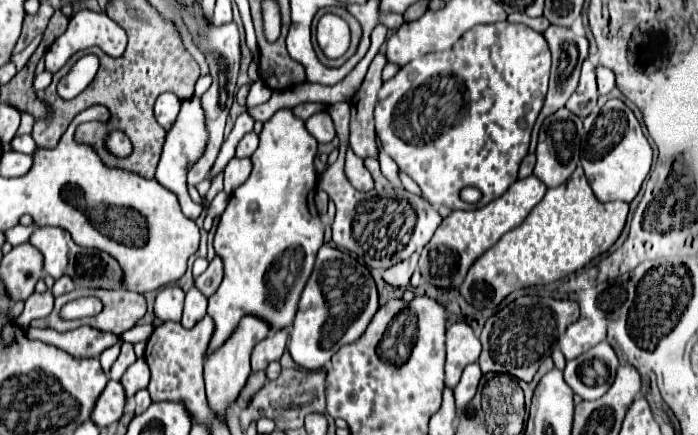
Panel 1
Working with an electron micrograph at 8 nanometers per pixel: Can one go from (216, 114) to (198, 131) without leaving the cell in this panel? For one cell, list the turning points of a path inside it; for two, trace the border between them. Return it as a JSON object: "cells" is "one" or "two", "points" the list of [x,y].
{"cells":"two","points":[[189,185],[187,183],[188,172],[204,155],[209,139],[206,111],[201,103],[201,97]]}

